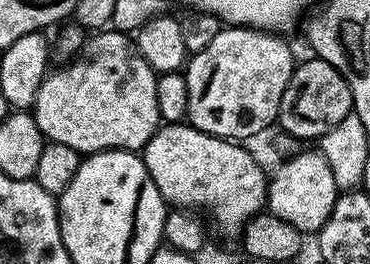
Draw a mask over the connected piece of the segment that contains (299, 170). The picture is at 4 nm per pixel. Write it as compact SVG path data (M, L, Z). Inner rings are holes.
M317 148L303 150L286 157L285 163L271 174L267 182L267 210L279 216L279 220L287 220L287 224L299 228L301 234L313 236L320 232L323 224L327 224L339 191L335 172L331 172L331 164L327 164L327 156L323 156Z

